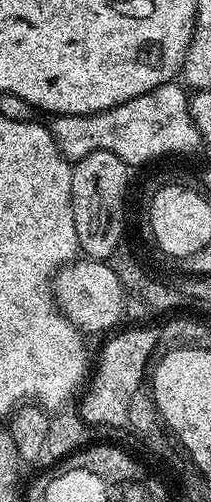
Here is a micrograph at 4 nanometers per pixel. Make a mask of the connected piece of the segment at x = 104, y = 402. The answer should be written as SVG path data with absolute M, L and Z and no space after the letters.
M133 327L130 331L120 331L118 330L106 338L110 339L102 345L101 356L98 359L96 356L91 378L79 399L82 417L97 429L101 429L101 427L123 429L129 425L124 419L129 398L130 395L133 395L134 388L137 387L137 380L140 379L145 356L149 354L151 343L154 343L154 338L157 335L157 331L149 327Z

